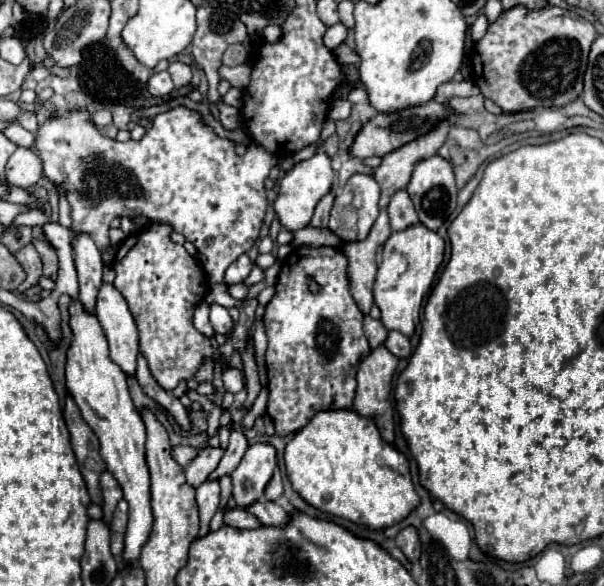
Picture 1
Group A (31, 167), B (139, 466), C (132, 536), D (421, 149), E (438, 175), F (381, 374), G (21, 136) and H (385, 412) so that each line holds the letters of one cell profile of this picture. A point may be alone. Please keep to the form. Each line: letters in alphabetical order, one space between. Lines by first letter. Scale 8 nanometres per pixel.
A
B C
D
E
F H
G

